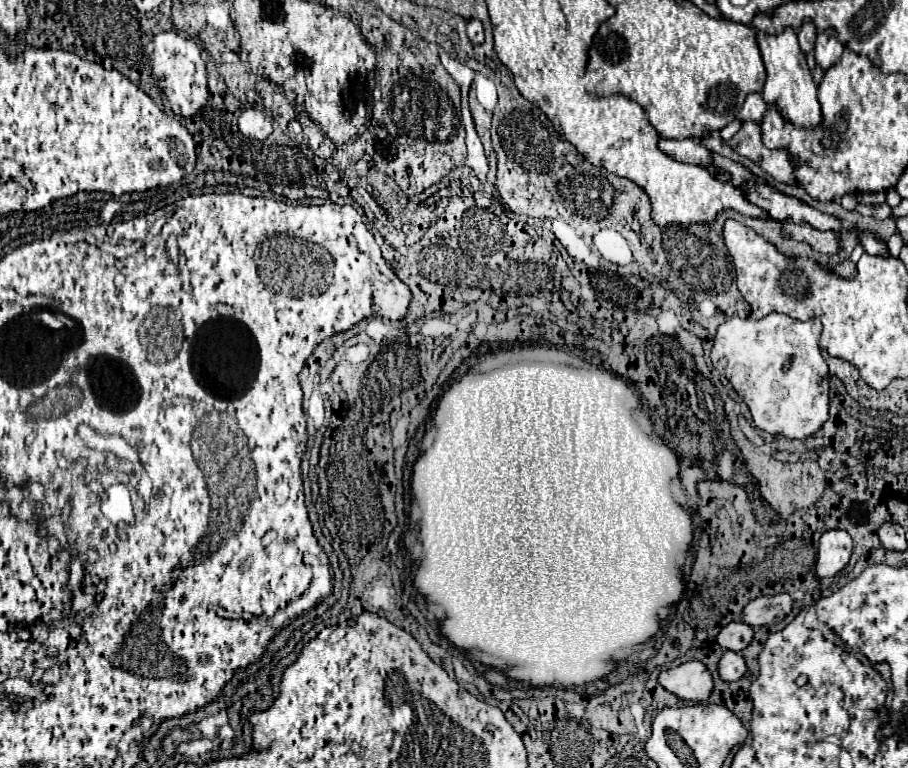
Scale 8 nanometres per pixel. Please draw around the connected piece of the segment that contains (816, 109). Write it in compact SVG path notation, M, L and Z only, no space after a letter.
M786 27L782 33L758 33L758 45L766 67L766 83L762 89L762 99L770 105L776 105L782 117L792 121L798 127L816 127L820 123L820 103L816 99L816 85L806 63L806 55L798 45L798 37L792 27Z

